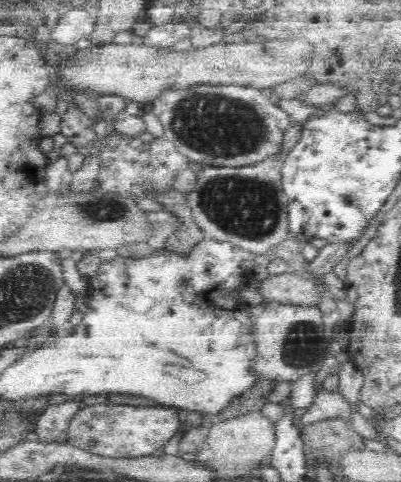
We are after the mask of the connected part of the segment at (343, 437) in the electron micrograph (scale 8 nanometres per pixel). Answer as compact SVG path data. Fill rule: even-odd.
M319 421L301 429L303 452L307 464L314 465L317 458L323 458L330 465L346 450L363 450L361 437L351 424L344 421Z

